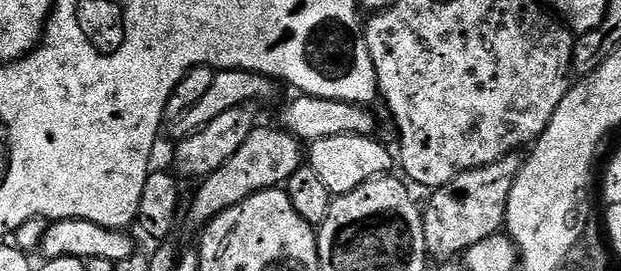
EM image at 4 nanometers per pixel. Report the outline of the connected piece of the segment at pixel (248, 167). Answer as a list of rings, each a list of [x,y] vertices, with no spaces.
[[[275,125],[256,126],[249,141],[245,141],[245,145],[241,145],[241,149],[237,149],[237,153],[233,153],[233,157],[229,157],[229,161],[225,161],[225,165],[217,169],[217,173],[206,176],[200,182],[203,184],[196,189],[191,208],[188,211],[186,208],[185,219],[191,223],[206,225],[222,211],[240,203],[242,199],[256,195],[259,191],[270,191],[286,184],[287,179],[293,177],[293,173],[297,173],[297,169],[304,166],[304,163],[305,147],[300,140],[294,139],[288,131]]]

